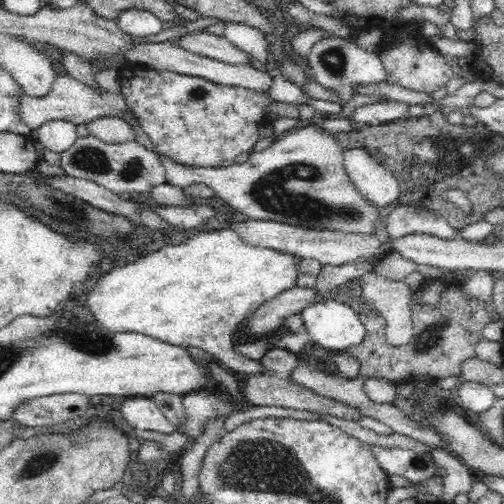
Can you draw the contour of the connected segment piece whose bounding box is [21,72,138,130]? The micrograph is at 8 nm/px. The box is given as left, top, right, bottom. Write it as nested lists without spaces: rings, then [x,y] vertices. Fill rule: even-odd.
[[[64,72],[58,73],[52,89],[46,96],[42,96],[41,99],[35,99],[24,94],[22,100],[23,120],[32,130],[54,120],[64,120],[65,122],[72,122],[74,125],[80,125],[88,124],[96,118],[108,116],[120,118],[125,120],[125,122],[126,120],[135,120],[138,125],[138,119],[132,115],[132,111],[128,109],[128,105],[126,105],[126,101],[121,94],[110,94],[104,92],[104,90],[100,93],[95,93],[94,90]]]

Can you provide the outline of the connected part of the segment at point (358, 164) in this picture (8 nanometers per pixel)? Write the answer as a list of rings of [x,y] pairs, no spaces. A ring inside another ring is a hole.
[[[353,148],[343,151],[343,165],[360,195],[372,202],[372,206],[380,207],[384,213],[384,208],[400,198],[397,179],[366,149]]]

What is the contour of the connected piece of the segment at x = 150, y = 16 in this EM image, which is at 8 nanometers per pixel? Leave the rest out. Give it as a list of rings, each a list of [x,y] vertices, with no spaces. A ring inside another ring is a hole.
[[[137,8],[123,10],[113,21],[130,37],[154,36],[162,30],[162,21],[153,12]]]

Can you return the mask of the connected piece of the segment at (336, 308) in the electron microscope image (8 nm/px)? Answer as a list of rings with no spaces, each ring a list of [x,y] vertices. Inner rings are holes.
[[[326,298],[308,305],[299,314],[309,338],[327,350],[342,352],[350,347],[362,344],[366,340],[366,326],[362,325],[357,310],[346,303]]]

